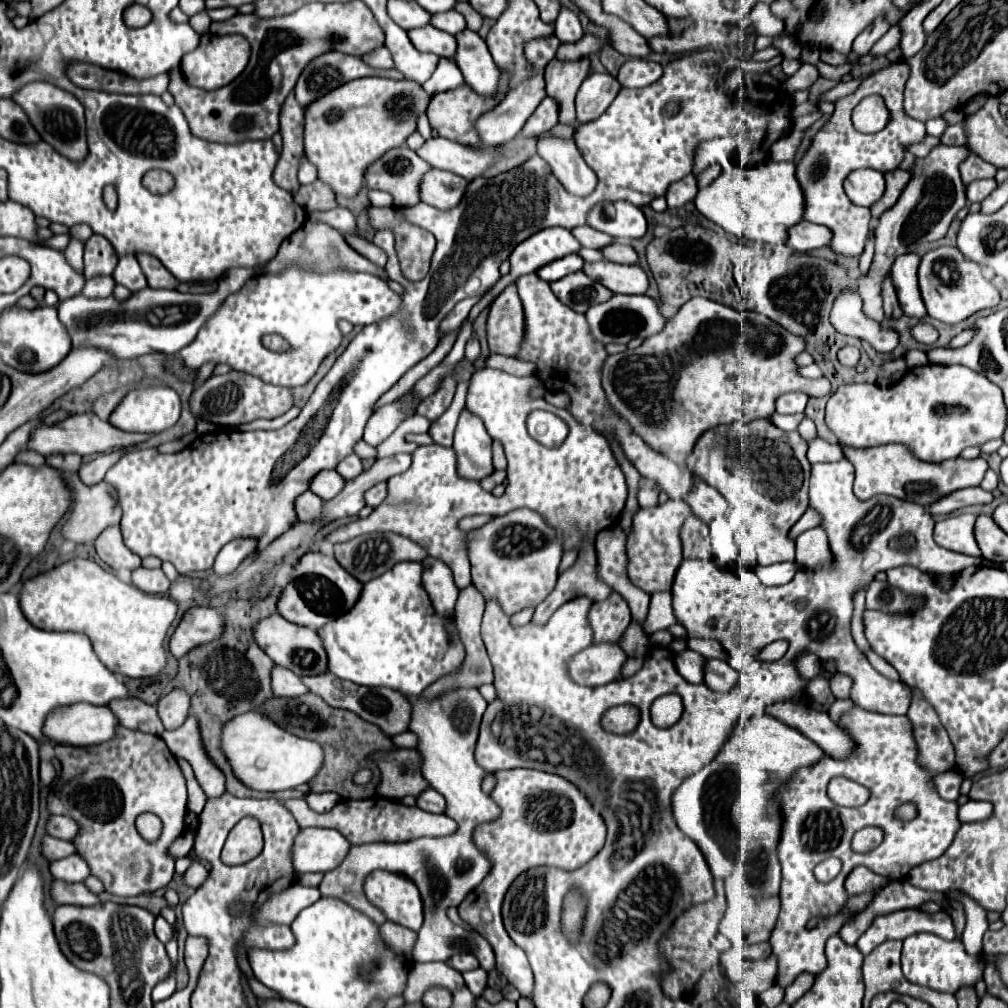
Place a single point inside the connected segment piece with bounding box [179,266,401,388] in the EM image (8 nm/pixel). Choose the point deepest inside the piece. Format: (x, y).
(303, 306)

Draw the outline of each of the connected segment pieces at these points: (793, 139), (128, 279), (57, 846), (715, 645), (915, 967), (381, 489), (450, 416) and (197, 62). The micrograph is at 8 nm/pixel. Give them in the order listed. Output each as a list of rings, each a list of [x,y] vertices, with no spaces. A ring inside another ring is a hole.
[[[791,130],[785,138],[777,140],[771,146],[771,158],[775,162],[795,162],[797,148],[801,146],[801,140],[805,136],[805,130]]]
[[[123,254],[119,256],[119,264],[113,272],[113,280],[125,288],[129,288],[131,292],[139,292],[143,288],[147,288],[147,278],[137,262],[135,256]]]
[[[51,836],[43,838],[43,854],[49,860],[61,860],[67,858],[71,854],[77,854],[77,848],[73,842],[65,842],[65,840],[55,840]]]
[[[689,638],[687,646],[695,652],[699,652],[701,656],[711,656],[721,660],[726,659],[726,654],[717,640],[707,640],[707,638]]]
[[[915,934],[903,940],[903,956],[901,956],[901,966],[903,966],[903,974],[909,982],[921,984],[921,986],[931,986],[935,990],[945,990],[955,994],[959,988],[967,986],[967,984],[977,984],[983,978],[983,970],[985,970],[985,956],[977,954],[971,956],[965,952],[963,942],[945,942],[943,938],[935,936],[935,934]],[[965,958],[973,958],[973,968],[971,964],[965,964]]]
[[[379,482],[371,490],[365,492],[365,502],[371,508],[377,508],[385,498],[387,498],[387,484],[385,482]]]
[[[459,382],[457,384],[457,392],[455,392],[455,398],[453,398],[451,406],[447,408],[447,412],[441,418],[437,418],[431,424],[429,434],[435,440],[435,444],[441,444],[441,446],[451,446],[453,444],[453,432],[455,432],[455,426],[457,426],[457,420],[459,420],[463,408],[465,408],[467,386],[469,386],[469,382]]]
[[[203,34],[199,46],[185,54],[181,60],[181,70],[183,76],[189,84],[203,88],[203,90],[217,90],[223,88],[227,82],[233,82],[247,66],[249,62],[249,42],[239,36],[239,34],[231,34],[231,36],[217,36],[217,34]]]

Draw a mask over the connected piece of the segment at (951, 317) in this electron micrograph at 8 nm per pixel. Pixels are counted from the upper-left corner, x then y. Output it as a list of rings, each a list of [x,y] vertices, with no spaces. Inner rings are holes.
[[[951,246],[931,250],[921,258],[919,288],[929,316],[945,324],[959,324],[979,310],[997,308],[1001,302],[999,290],[989,280],[985,280],[981,266],[977,262],[963,258],[959,248]]]

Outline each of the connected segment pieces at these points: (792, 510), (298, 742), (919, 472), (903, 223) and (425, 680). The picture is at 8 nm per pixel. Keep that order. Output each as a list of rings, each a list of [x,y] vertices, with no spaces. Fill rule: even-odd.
[[[763,418],[751,420],[749,424],[721,424],[703,432],[685,462],[695,476],[719,492],[729,492],[729,482],[739,484],[741,492],[759,498],[761,508],[769,510],[777,528],[791,530],[809,506],[811,464],[805,454],[807,442],[799,432],[783,432],[771,420]]]
[[[259,710],[235,716],[231,724],[227,724],[223,730],[223,752],[227,752],[227,760],[231,760],[239,780],[261,792],[289,790],[307,784],[319,774],[325,758],[321,744],[289,734]]]
[[[887,444],[883,448],[843,448],[843,452],[847,460],[855,466],[855,496],[861,500],[867,500],[875,494],[889,494],[909,502],[917,502],[921,506],[931,506],[943,496],[949,496],[957,490],[979,486],[989,468],[983,458],[955,458],[945,460],[943,464],[927,464],[911,456],[907,448],[895,444]]]
[[[937,146],[931,150],[927,158],[919,158],[911,170],[913,178],[903,190],[901,198],[893,208],[887,210],[877,220],[875,228],[875,258],[867,278],[859,278],[859,296],[863,298],[863,312],[873,316],[873,320],[883,320],[883,306],[881,306],[881,280],[895,262],[897,256],[911,252],[917,244],[935,242],[943,238],[953,222],[955,214],[965,208],[967,196],[965,186],[961,182],[959,164],[967,160],[971,150],[967,146]]]
[[[399,562],[379,578],[373,578],[365,584],[361,598],[355,608],[351,608],[349,616],[335,620],[335,624],[327,624],[327,628],[319,630],[323,646],[327,648],[331,674],[341,680],[349,680],[361,686],[385,686],[401,692],[403,696],[419,696],[427,686],[435,680],[459,672],[461,662],[465,660],[465,646],[459,638],[459,628],[455,624],[455,614],[449,618],[437,614],[433,608],[425,588],[423,588],[423,564],[421,562]]]

